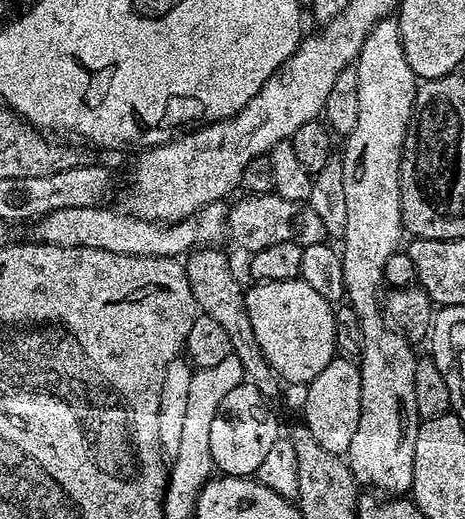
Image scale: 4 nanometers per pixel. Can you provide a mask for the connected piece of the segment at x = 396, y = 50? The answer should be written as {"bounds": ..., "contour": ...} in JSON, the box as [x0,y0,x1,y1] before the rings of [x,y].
{"bounds":[340,16,420,496],"contour":[[[387,16],[376,22],[368,32],[364,44],[360,48],[356,59],[358,75],[360,76],[360,117],[356,120],[356,128],[351,134],[345,135],[344,142],[346,147],[340,153],[340,161],[344,168],[344,200],[348,200],[348,224],[344,228],[344,236],[340,239],[340,253],[342,263],[344,264],[344,284],[346,285],[345,301],[360,316],[360,328],[364,328],[364,348],[362,349],[362,361],[360,369],[362,371],[362,391],[360,392],[360,424],[356,424],[356,432],[352,436],[350,453],[348,461],[350,471],[354,474],[359,487],[369,488],[374,492],[381,492],[386,496],[406,496],[411,493],[410,485],[414,475],[414,453],[416,452],[416,432],[418,431],[419,417],[416,408],[416,364],[418,358],[414,354],[415,347],[405,334],[399,334],[393,326],[390,325],[385,313],[382,290],[384,284],[385,272],[384,266],[388,258],[400,250],[403,245],[404,227],[402,225],[402,205],[400,204],[400,180],[402,179],[402,146],[406,143],[406,129],[410,126],[410,117],[414,111],[414,97],[418,91],[420,82],[415,78],[412,68],[408,68],[408,60],[404,56],[404,48],[400,44],[400,32],[398,31],[397,21],[393,17]]]}

